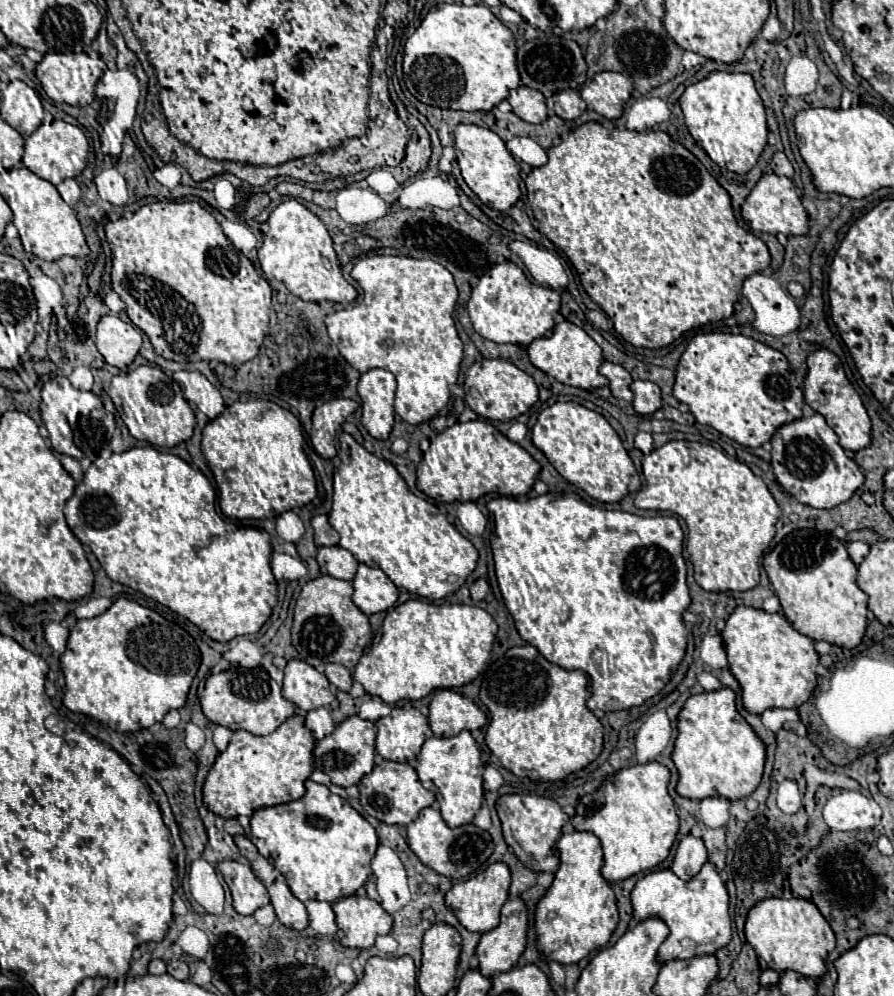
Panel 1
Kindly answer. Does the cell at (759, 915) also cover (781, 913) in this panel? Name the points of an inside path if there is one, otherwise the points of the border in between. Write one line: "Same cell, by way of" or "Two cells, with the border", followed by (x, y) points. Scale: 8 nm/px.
Same cell, by way of (769, 906)

